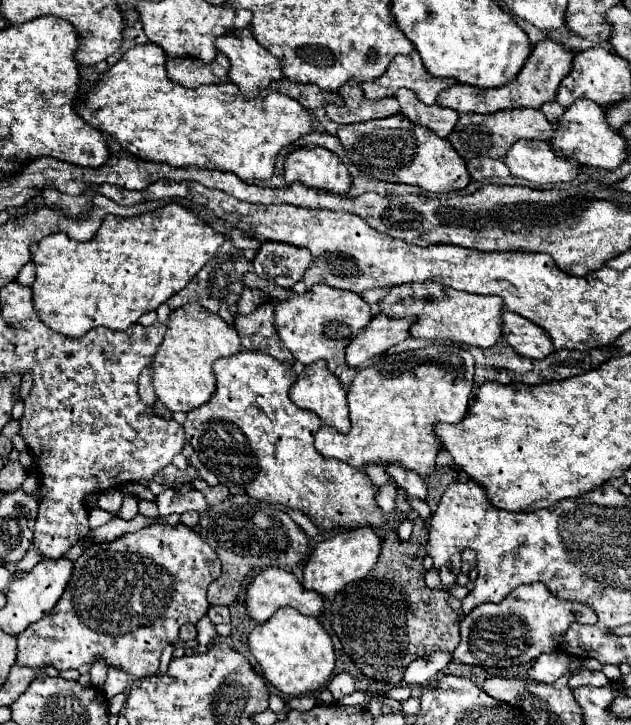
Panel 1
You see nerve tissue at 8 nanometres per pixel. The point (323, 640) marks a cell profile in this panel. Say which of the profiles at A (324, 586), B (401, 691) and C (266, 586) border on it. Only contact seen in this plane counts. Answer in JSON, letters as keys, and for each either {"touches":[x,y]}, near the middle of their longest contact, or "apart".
{"A":"apart","B":"apart","C":{"touches":[291,607]}}

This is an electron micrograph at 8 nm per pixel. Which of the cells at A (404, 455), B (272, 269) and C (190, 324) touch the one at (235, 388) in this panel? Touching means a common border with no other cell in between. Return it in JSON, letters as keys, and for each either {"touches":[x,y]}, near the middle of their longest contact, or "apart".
{"A":{"touches":[332,457]},"B":"apart","C":{"touches":[215,380]}}

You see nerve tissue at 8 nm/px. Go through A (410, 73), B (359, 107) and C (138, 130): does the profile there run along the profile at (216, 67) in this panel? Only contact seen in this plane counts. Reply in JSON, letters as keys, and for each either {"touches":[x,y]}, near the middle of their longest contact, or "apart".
{"A":"apart","B":"apart","C":{"touches":[187,86]}}

